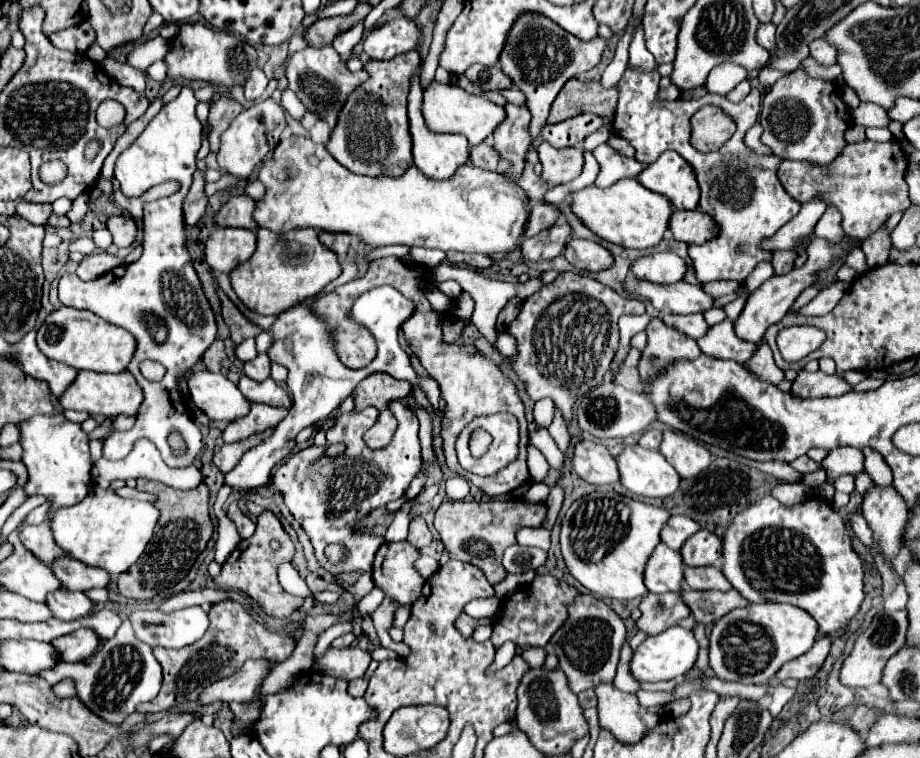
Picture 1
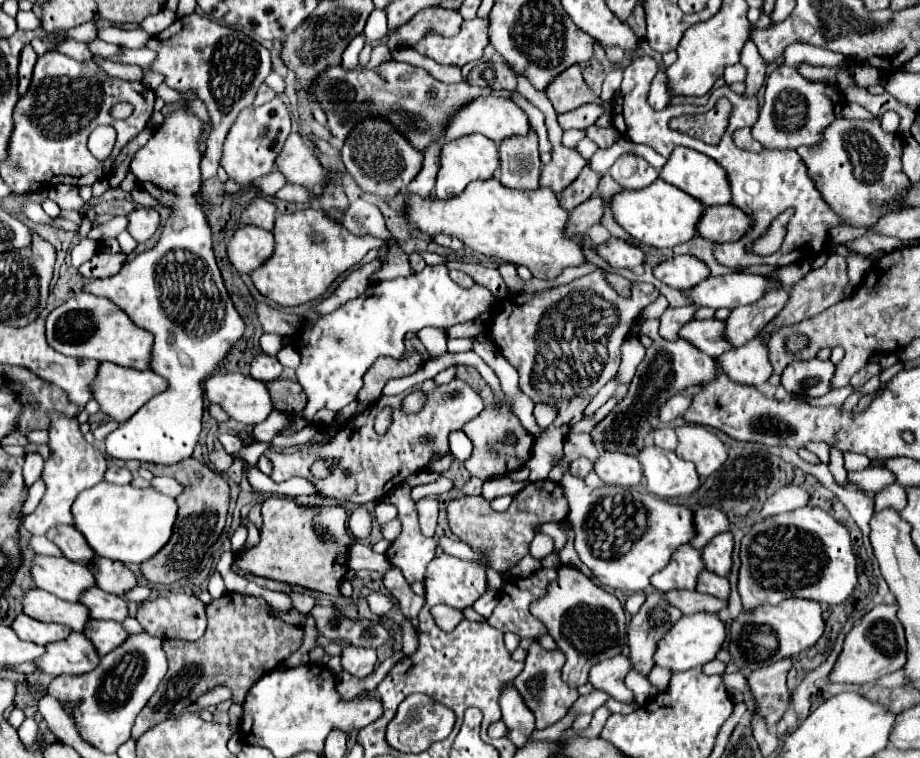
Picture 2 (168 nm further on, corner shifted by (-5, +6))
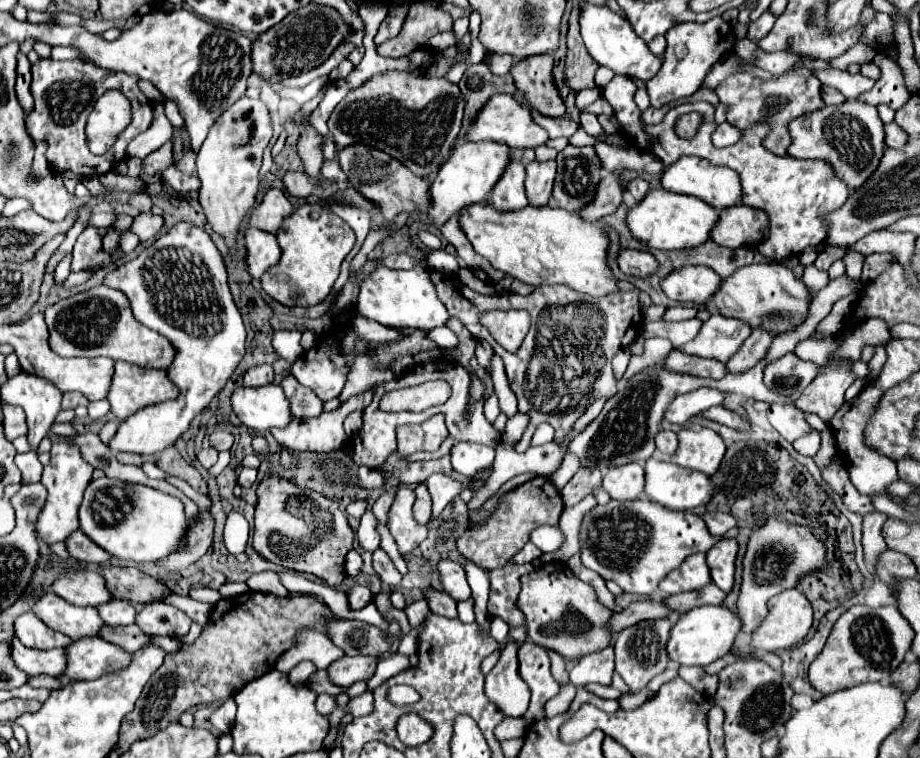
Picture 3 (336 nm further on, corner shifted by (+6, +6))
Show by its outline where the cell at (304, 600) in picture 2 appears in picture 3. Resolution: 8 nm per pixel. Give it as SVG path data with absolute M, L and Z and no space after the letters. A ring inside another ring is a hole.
M271 571L251 575L245 583L247 583L247 587L251 591L257 591L257 593L269 593L269 595L275 595L279 599L289 597L287 587L281 583L281 579L277 577L277 573L271 573Z

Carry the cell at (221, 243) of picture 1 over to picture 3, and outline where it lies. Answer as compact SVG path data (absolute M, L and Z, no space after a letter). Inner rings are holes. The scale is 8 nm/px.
M249 227L245 231L245 249L247 249L247 257L245 257L247 271L253 277L253 283L257 285L263 271L275 265L275 261L279 261L281 249L273 233L265 233L255 227Z

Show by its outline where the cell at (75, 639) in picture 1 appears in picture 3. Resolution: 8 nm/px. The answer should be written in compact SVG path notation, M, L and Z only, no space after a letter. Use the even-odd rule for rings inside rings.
M103 625L99 629L99 637L133 653L137 649L141 649L143 645L149 645L149 637L137 627L137 625L127 625L127 627L109 627Z

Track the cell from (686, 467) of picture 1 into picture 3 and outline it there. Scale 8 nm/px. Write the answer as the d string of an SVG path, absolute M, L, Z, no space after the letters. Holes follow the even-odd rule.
M681 429L677 431L679 447L673 453L673 463L713 475L725 455L723 439L711 429Z

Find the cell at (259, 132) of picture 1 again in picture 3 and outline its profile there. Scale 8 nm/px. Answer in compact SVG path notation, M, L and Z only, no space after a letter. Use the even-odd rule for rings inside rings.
M241 97L219 117L219 121L215 121L211 133L197 153L197 173L201 179L199 203L211 227L227 239L229 247L233 247L233 239L243 215L255 203L261 159L271 137L273 127L267 105L261 99Z

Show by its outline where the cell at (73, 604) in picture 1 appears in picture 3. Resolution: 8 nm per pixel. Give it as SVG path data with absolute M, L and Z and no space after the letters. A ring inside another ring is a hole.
M111 599L105 605L97 607L99 617L103 619L105 625L131 625L135 623L135 609L129 601L119 601L119 599Z

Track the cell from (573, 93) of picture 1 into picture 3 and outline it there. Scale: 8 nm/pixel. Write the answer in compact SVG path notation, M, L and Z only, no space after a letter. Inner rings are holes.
M553 55L527 57L527 61L517 61L511 69L515 85L525 93L525 99L539 113L549 117L565 115L565 101L553 79Z

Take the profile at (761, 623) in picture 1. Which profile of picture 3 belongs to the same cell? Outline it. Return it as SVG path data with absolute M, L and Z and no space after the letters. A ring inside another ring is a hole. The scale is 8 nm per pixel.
M787 589L779 595L775 595L769 603L767 603L767 617L761 621L761 625L751 633L751 647L755 647L757 651L767 651L767 653L775 653L779 649L791 649L795 645L799 645L813 623L813 607L811 603L805 599L805 595L797 589Z

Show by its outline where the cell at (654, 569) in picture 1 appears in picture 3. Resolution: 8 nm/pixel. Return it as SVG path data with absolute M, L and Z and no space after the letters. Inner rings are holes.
M693 553L659 583L659 589L667 595L677 595L701 589L707 581L711 581L711 577L705 563L705 553Z

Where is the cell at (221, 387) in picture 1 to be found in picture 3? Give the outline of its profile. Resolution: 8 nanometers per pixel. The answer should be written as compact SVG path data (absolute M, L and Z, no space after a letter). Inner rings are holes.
M279 385L237 387L231 395L233 413L251 429L267 431L271 427L285 427L291 419L289 401Z

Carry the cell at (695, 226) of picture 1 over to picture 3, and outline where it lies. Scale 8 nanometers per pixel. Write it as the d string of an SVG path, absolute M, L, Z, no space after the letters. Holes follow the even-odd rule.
M735 205L721 211L711 229L711 239L723 247L753 247L767 233L767 215L747 205Z

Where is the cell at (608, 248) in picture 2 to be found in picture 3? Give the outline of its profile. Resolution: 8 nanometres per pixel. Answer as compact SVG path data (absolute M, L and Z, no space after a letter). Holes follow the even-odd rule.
M621 249L617 255L617 265L625 275L631 277L649 277L657 271L657 259L647 251L637 249Z

